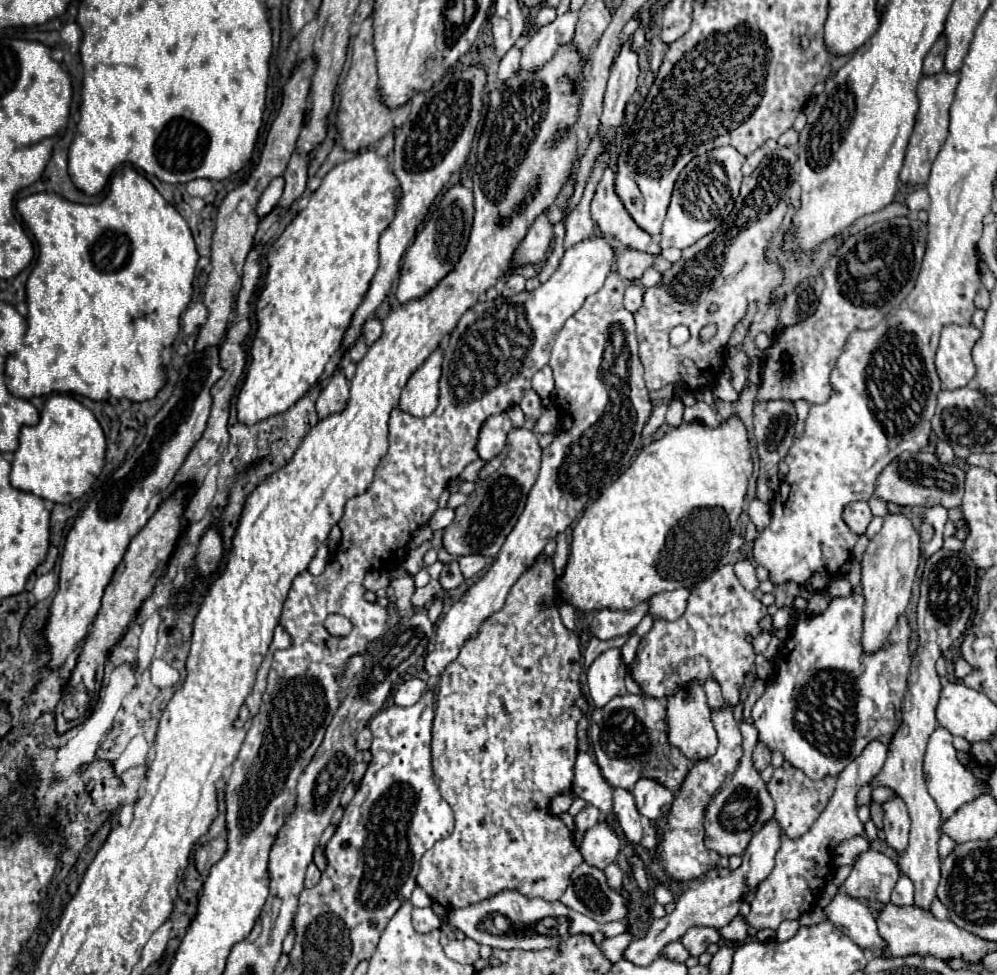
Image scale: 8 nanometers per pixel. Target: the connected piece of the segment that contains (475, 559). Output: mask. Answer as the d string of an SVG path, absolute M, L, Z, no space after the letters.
M463 555L459 559L459 565L461 565L463 575L469 579L469 577L477 575L487 565L487 559L483 555Z

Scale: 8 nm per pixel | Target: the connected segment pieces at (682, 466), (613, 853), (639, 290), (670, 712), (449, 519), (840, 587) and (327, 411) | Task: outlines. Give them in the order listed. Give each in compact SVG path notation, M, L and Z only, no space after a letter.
M731 415L727 421L719 423L717 427L707 427L701 421L691 421L691 423L681 423L679 427L673 427L669 433L665 433L661 439L653 441L651 445L643 447L633 465L617 479L613 481L611 487L607 487L601 497L589 505L579 519L579 523L573 529L573 541L571 541L571 555L569 563L565 567L565 575L557 581L557 591L563 599L567 599L573 607L581 611L591 611L591 609L633 609L641 601L651 599L653 595L661 591L673 591L681 587L695 587L697 583L705 581L711 573L717 571L721 559L727 555L727 545L729 539L733 537L733 529L737 527L737 519L743 513L743 503L745 503L745 493L747 493L747 483L753 473L753 459L751 459L751 445L747 437L747 429L743 421L737 415Z
M597 823L593 829L585 833L579 851L587 865L605 869L617 859L619 849L621 849L621 841L615 835L615 831L607 823Z
M629 285L625 291L625 309L631 313L637 313L641 305L643 305L643 287Z
M689 685L681 693L667 699L667 723L669 723L669 743L679 747L681 753L691 763L707 759L717 751L719 741L711 721L711 707L707 703L707 695L701 685Z
M437 509L437 513L433 515L433 519L429 521L429 527L433 531L443 531L445 527L449 527L455 521L455 511L453 509Z
M837 577L829 583L827 587L827 593L831 597L851 597L853 595L853 585L845 579L845 577Z
M333 373L329 383L321 389L321 395L317 399L317 415L319 419L339 413L349 399L349 385L343 373Z

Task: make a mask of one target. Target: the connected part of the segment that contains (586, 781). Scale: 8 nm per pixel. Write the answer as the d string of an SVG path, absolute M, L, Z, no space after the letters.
M589 751L577 753L575 763L575 779L573 779L573 793L585 799L589 805L601 811L603 819L613 827L615 811L613 811L613 787L601 775L601 769L595 757Z

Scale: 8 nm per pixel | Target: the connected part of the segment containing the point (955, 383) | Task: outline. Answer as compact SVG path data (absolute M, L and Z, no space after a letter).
M947 325L941 331L941 341L935 357L937 375L945 389L961 389L975 377L971 349L979 341L981 331L973 325Z

